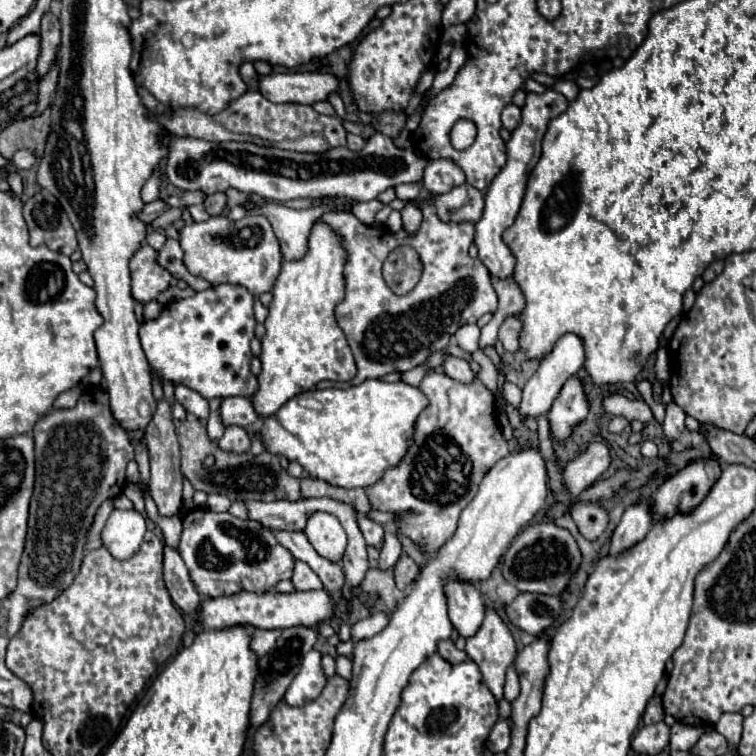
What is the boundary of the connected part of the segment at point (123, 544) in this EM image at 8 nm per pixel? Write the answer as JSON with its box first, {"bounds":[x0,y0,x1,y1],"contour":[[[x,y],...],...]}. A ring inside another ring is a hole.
{"bounds":[102,510,146,560],"contour":[[[112,510],[102,530],[102,544],[116,560],[128,560],[138,552],[146,520],[136,510]]]}

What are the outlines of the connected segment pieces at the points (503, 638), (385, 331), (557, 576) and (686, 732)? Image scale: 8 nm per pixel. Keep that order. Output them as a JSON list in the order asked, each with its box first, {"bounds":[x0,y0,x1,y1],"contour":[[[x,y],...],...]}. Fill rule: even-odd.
[{"bounds":[466,608,516,700],"contour":[[[492,608],[486,610],[486,618],[478,634],[468,638],[466,654],[478,664],[484,684],[490,688],[494,698],[502,700],[504,674],[516,658],[516,644],[508,626]]]},{"bounds":[318,190,498,388],"contour":[[[422,190],[418,194],[418,200],[422,200],[422,226],[414,238],[396,238],[392,232],[388,232],[386,226],[366,226],[362,224],[352,212],[328,212],[320,220],[330,224],[344,240],[344,248],[348,252],[348,262],[346,262],[346,298],[342,304],[336,308],[336,320],[340,328],[344,330],[348,344],[352,348],[358,374],[350,382],[320,382],[318,388],[348,388],[362,384],[364,380],[370,378],[380,378],[390,372],[406,372],[414,366],[420,366],[428,360],[430,354],[446,350],[450,336],[464,324],[476,324],[476,320],[486,314],[486,312],[496,312],[498,298],[490,282],[490,272],[488,268],[478,260],[470,258],[468,248],[474,238],[474,224],[446,224],[444,220],[438,220],[434,216],[434,204],[430,204],[430,192]],[[408,244],[412,246],[424,264],[424,272],[420,282],[406,294],[406,296],[396,296],[384,282],[382,278],[382,262],[386,260],[388,252],[392,252],[396,246]]]},{"bounds":[502,522,580,594],"contour":[[[552,522],[526,526],[504,554],[502,574],[506,582],[516,586],[520,592],[540,594],[562,594],[572,574],[580,566],[580,550],[572,534]]]},{"bounds":[669,722,705,751],"contour":[[[676,722],[671,727],[669,747],[672,751],[687,751],[697,743],[703,732],[705,732],[704,727],[688,726]]]}]

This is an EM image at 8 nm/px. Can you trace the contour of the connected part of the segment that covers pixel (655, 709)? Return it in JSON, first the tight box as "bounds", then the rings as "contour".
{"bounds":[642,696,664,724],"contour":[[[652,696],[646,704],[646,710],[642,714],[642,722],[644,724],[656,724],[664,720],[664,708],[662,708],[662,698],[660,696]]]}

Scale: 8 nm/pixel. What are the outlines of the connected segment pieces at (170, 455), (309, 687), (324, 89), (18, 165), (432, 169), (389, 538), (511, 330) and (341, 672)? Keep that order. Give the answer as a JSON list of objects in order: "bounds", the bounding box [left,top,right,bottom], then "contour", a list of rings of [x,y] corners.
[{"bounds":[146,400,182,516],"contour":[[[166,400],[158,402],[152,422],[146,428],[146,446],[150,452],[150,472],[152,472],[150,496],[156,502],[160,516],[174,516],[180,512],[180,506],[182,506],[182,474],[180,474],[178,438],[176,438],[176,430],[172,424],[170,404]]]},{"bounds":[284,650,326,706],"contour":[[[310,650],[304,656],[300,674],[294,678],[294,682],[286,690],[284,700],[290,706],[304,706],[304,704],[312,702],[322,692],[324,686],[326,686],[326,676],[322,672],[320,652],[318,650]]]},{"bounds":[258,72,340,104],"contour":[[[286,72],[258,76],[258,80],[260,94],[270,102],[314,104],[328,100],[328,96],[340,88],[340,80],[328,72]]]},{"bounds":[12,150,36,170],"contour":[[[18,150],[14,156],[12,156],[12,164],[16,170],[22,170],[22,168],[30,168],[32,164],[36,162],[36,156],[28,150]]]},{"bounds":[422,160,466,192],"contour":[[[430,160],[422,178],[426,190],[434,192],[450,192],[450,188],[466,182],[464,172],[450,160]]]},{"bounds":[378,530,402,570],"contour":[[[388,530],[386,536],[384,536],[384,546],[380,550],[378,568],[380,570],[392,570],[394,564],[396,564],[396,560],[400,558],[400,554],[402,554],[402,544],[400,544],[398,536],[392,530]]]},{"bounds":[498,316,522,352],"contour":[[[508,316],[502,322],[498,338],[500,338],[506,352],[518,352],[518,332],[520,332],[520,328],[522,328],[522,324],[516,316]]]},{"bounds":[336,658,352,680],"contour":[[[336,658],[336,674],[350,680],[352,676],[352,662],[350,658]]]}]

